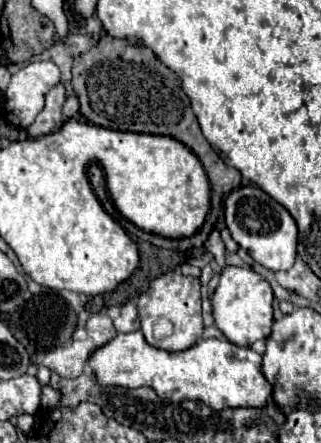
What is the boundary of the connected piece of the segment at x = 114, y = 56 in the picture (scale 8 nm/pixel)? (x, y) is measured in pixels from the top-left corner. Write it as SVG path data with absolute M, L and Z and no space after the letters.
M102 36L100 42L90 48L84 56L80 56L74 62L72 68L72 86L74 86L74 94L78 96L80 102L80 114L96 126L104 126L104 128L124 128L130 132L148 132L148 134L164 134L164 136L172 136L176 140L180 140L184 146L188 146L202 162L210 186L212 186L212 210L210 211L205 223L201 228L201 232L196 232L190 238L180 238L180 240L170 240L162 236L154 236L154 234L146 234L144 230L136 228L132 222L128 222L112 204L108 190L106 190L106 182L104 182L104 174L102 170L90 170L88 180L98 196L98 200L102 202L104 210L130 234L134 234L140 240L146 240L154 246L160 248L174 250L189 250L203 246L208 239L210 233L214 229L216 216L222 208L222 200L240 186L240 172L236 168L230 168L222 162L222 158L210 148L210 144L206 142L206 138L200 132L200 126L196 122L196 116L190 108L190 100L184 94L184 90L180 88L180 78L166 68L148 48L144 46L130 46L126 44L126 40L116 40L110 36Z

